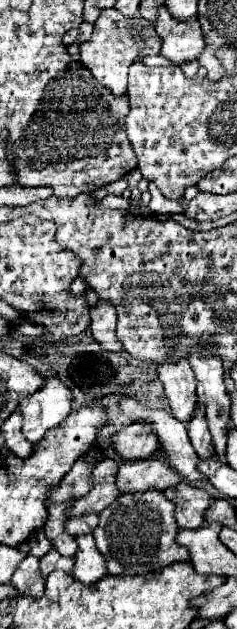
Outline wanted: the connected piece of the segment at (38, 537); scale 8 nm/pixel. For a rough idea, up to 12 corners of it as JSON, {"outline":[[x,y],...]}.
{"outline":[[42,528],[22,544],[22,550],[42,558],[50,548]]}

